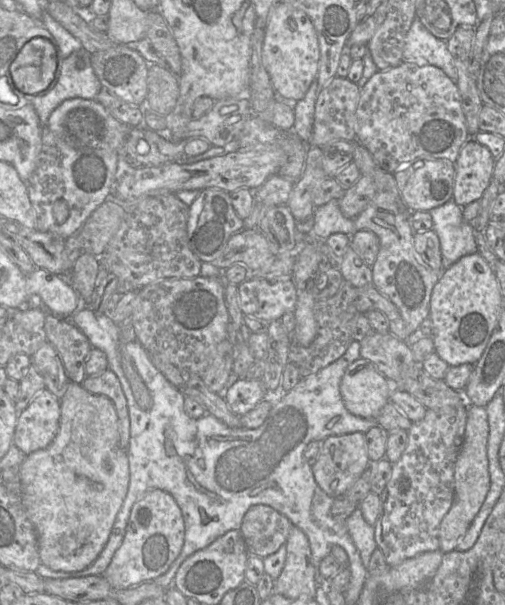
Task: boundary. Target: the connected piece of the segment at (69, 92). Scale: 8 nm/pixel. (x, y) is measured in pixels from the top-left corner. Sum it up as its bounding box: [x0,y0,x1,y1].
[30,48,102,131]

